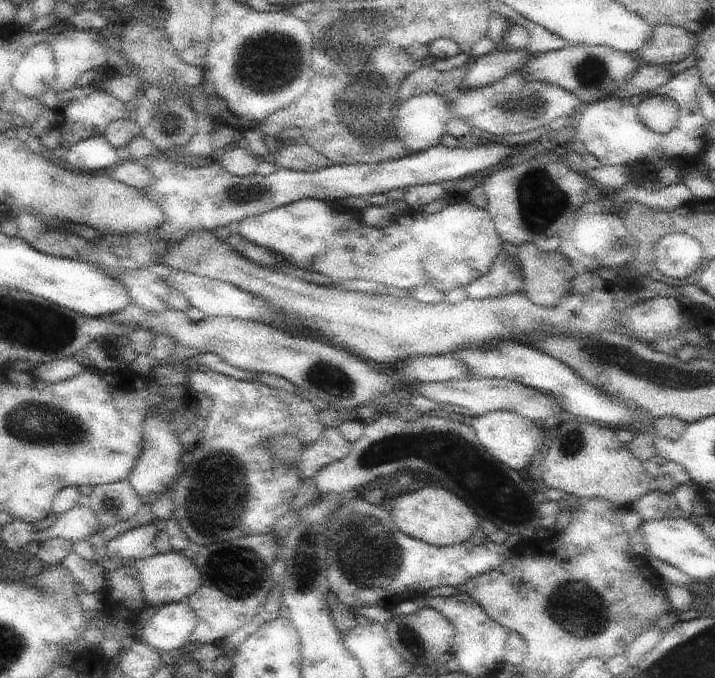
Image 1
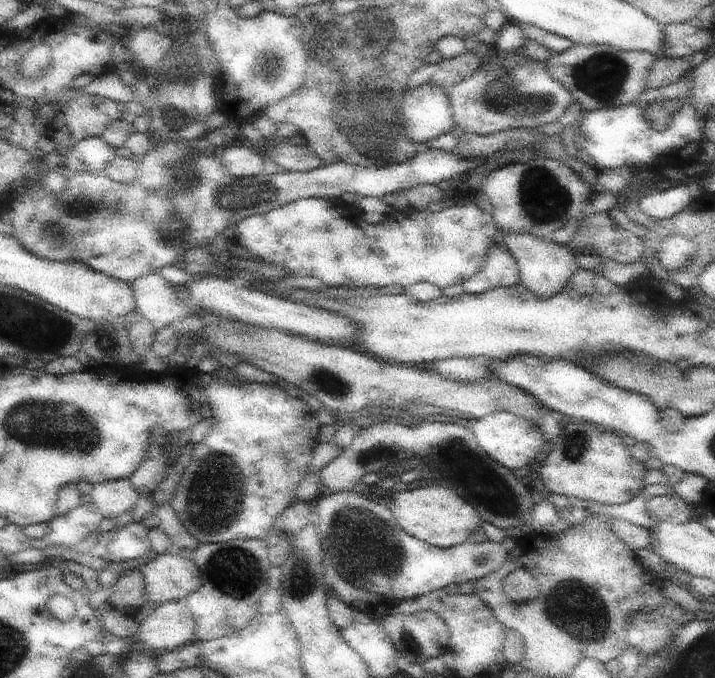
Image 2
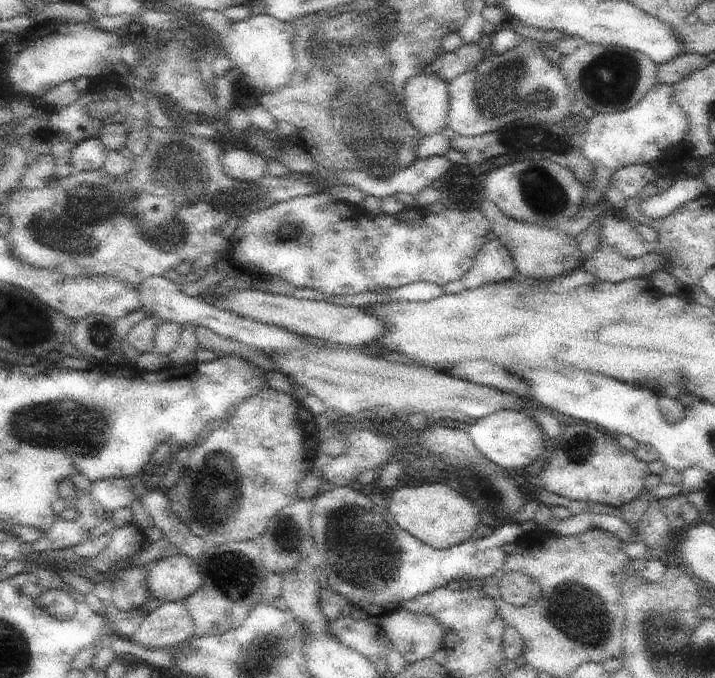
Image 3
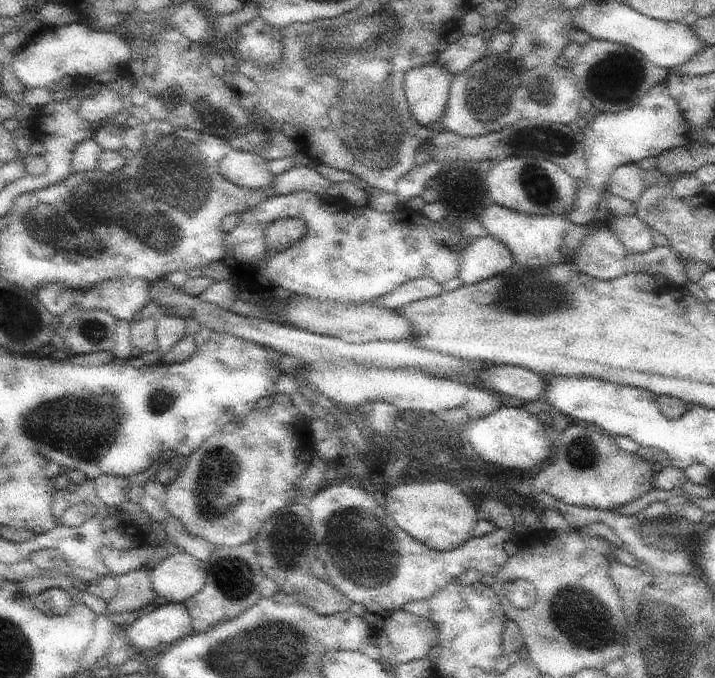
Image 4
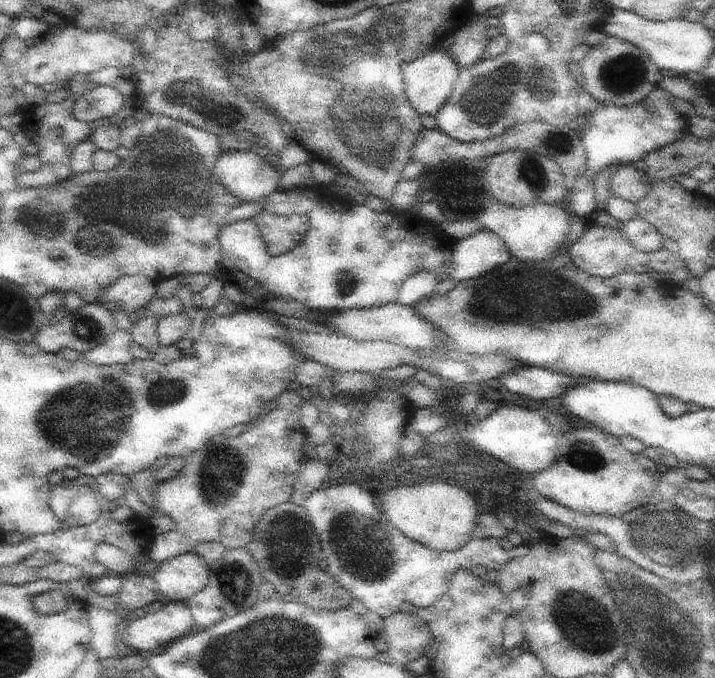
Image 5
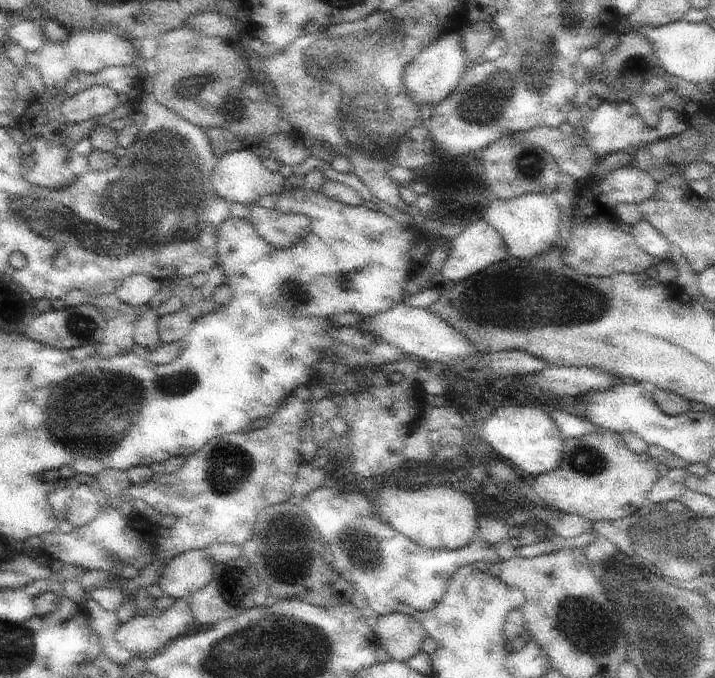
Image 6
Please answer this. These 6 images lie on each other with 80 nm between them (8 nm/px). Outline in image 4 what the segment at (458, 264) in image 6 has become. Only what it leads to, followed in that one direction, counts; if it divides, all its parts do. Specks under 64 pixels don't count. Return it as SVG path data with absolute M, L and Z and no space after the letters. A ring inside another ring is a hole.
M493 236L472 238L460 260L458 277L464 284L478 284L492 276L504 274L515 264L510 250Z

